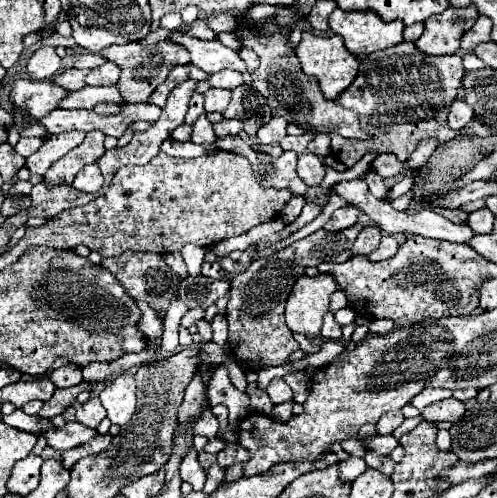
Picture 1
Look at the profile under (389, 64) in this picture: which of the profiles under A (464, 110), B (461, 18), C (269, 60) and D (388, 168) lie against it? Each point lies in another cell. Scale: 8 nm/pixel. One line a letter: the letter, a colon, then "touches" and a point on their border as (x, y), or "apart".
A: touches (447, 118)
B: touches (431, 54)
C: touches (359, 123)
D: touches (393, 155)

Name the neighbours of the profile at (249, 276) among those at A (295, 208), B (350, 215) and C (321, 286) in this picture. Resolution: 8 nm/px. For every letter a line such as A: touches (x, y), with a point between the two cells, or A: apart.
A: apart
B: touches (340, 229)
C: touches (285, 304)

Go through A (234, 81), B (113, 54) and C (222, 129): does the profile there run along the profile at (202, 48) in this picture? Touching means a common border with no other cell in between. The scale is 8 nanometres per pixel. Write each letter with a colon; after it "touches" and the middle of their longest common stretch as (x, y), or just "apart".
A: touches (231, 69)
B: touches (169, 41)
C: apart

